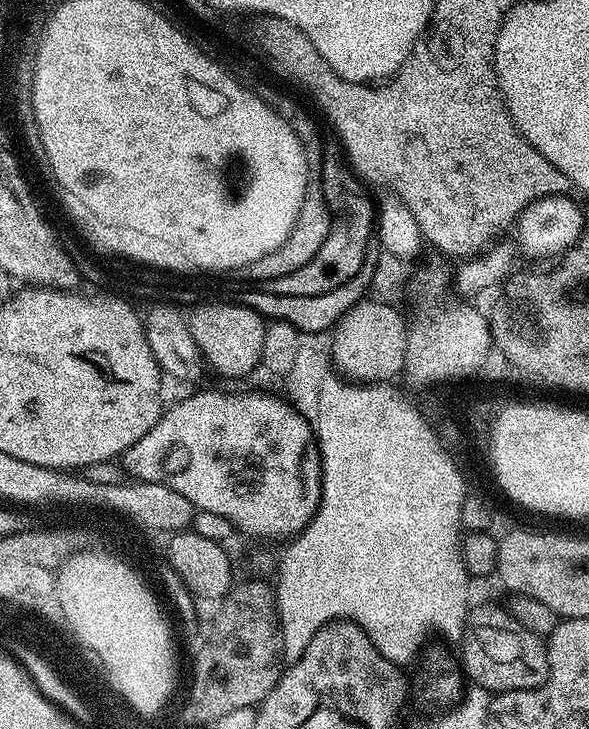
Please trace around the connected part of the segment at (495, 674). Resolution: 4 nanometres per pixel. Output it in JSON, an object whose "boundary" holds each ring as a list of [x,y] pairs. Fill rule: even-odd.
{"boundary":[[[496,604],[473,607],[464,623],[464,634],[458,647],[463,675],[475,687],[484,688],[490,694],[537,688],[548,677],[548,649],[545,641],[522,627],[507,607],[500,605],[499,608]]]}

